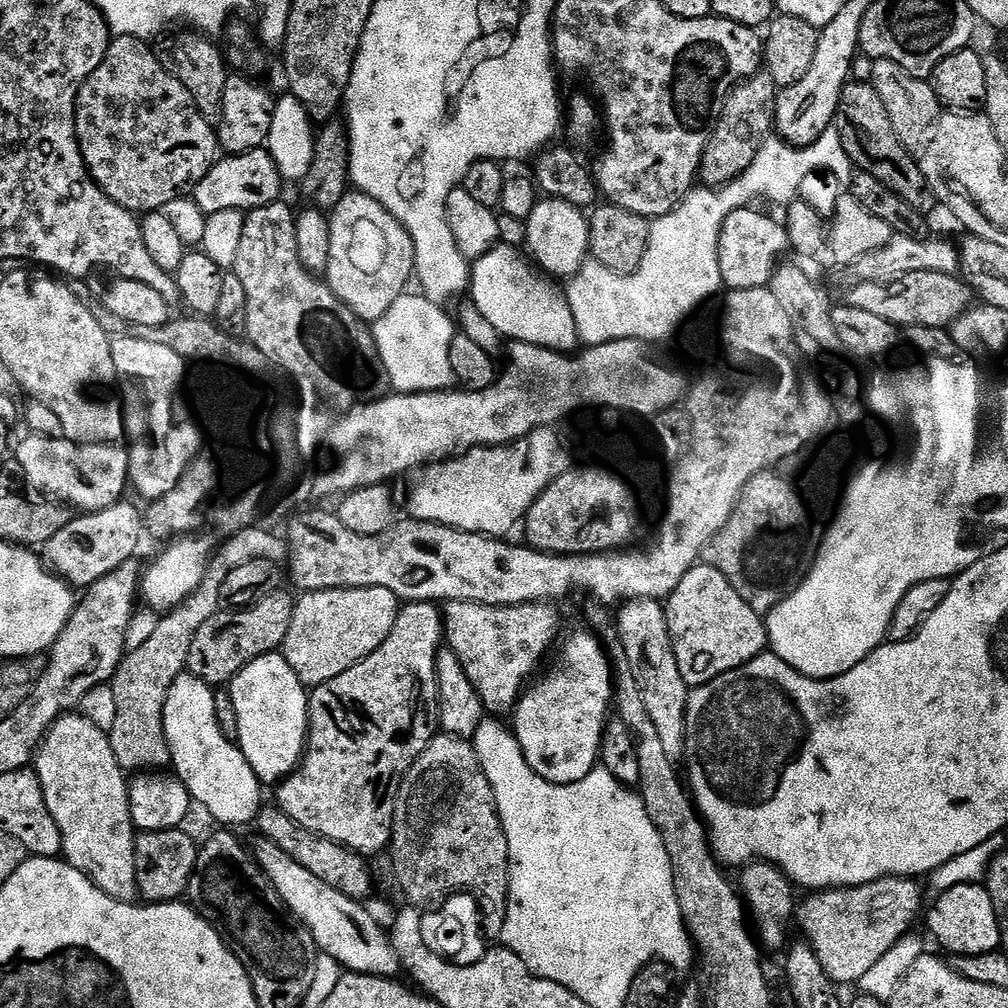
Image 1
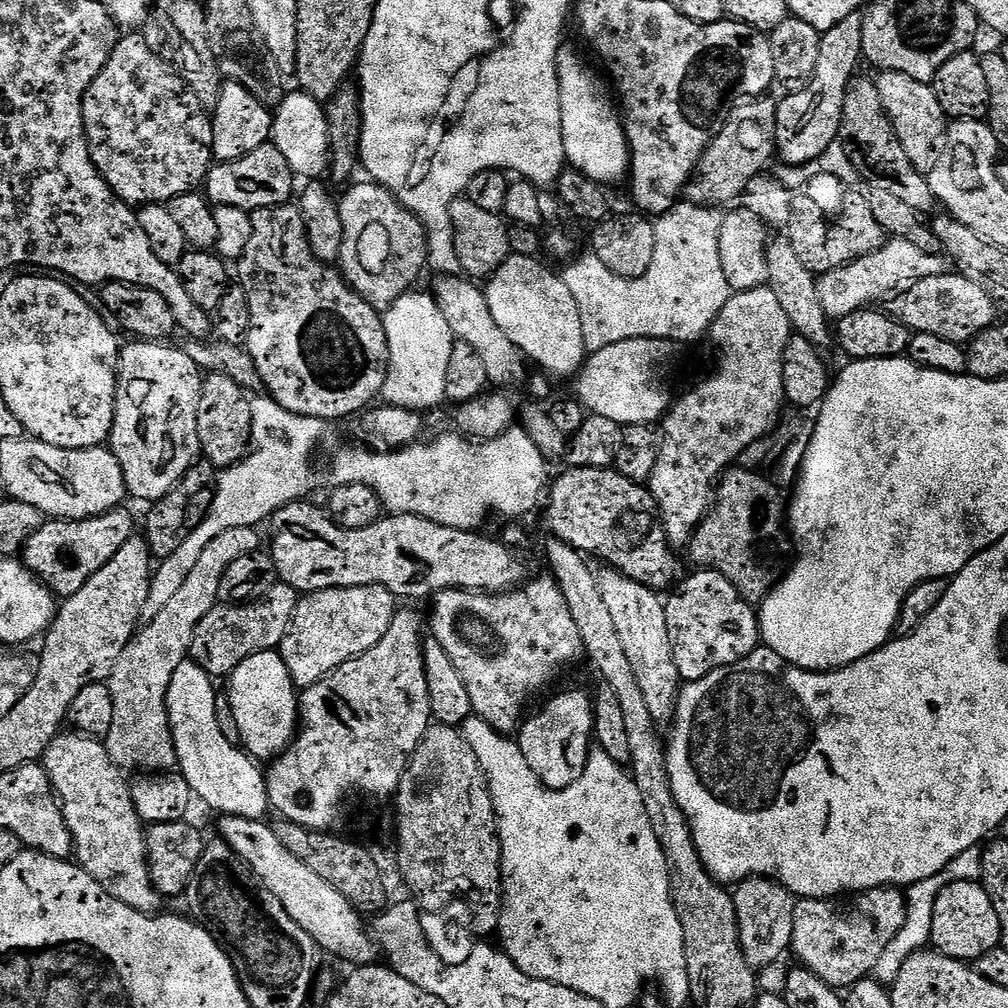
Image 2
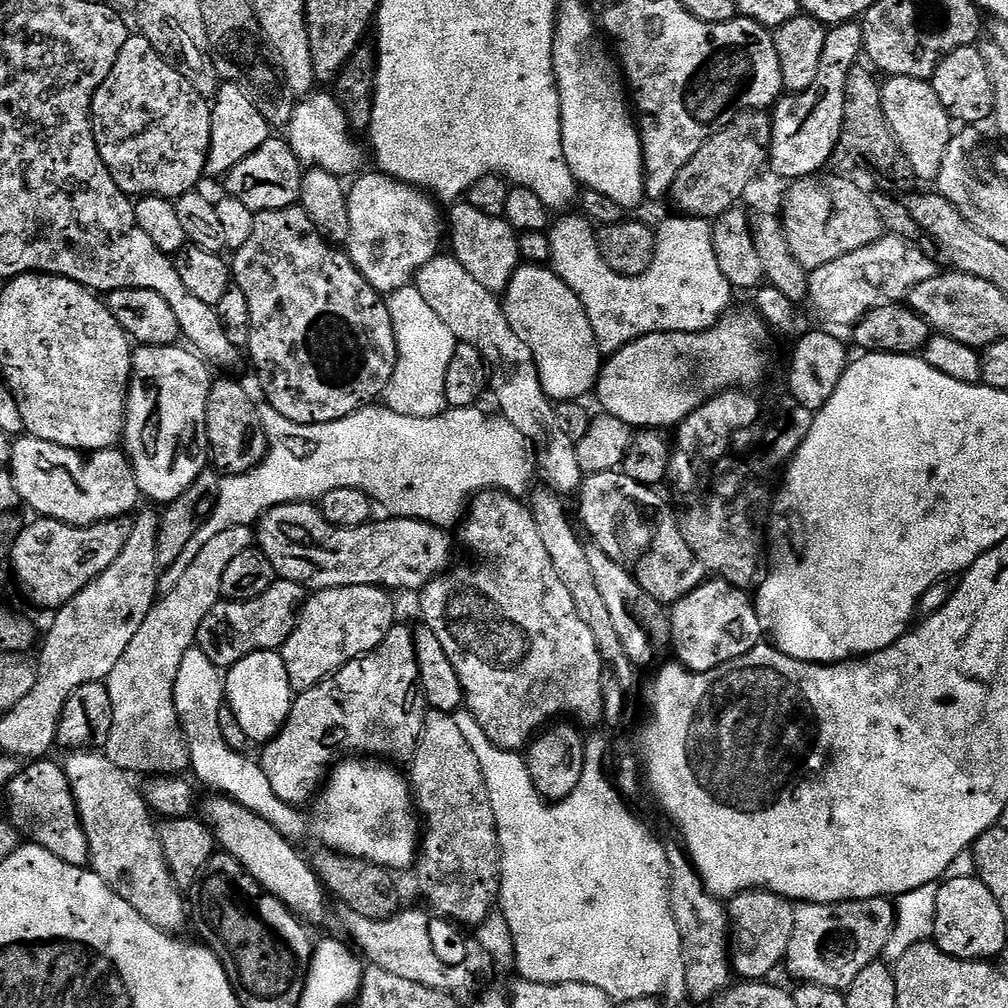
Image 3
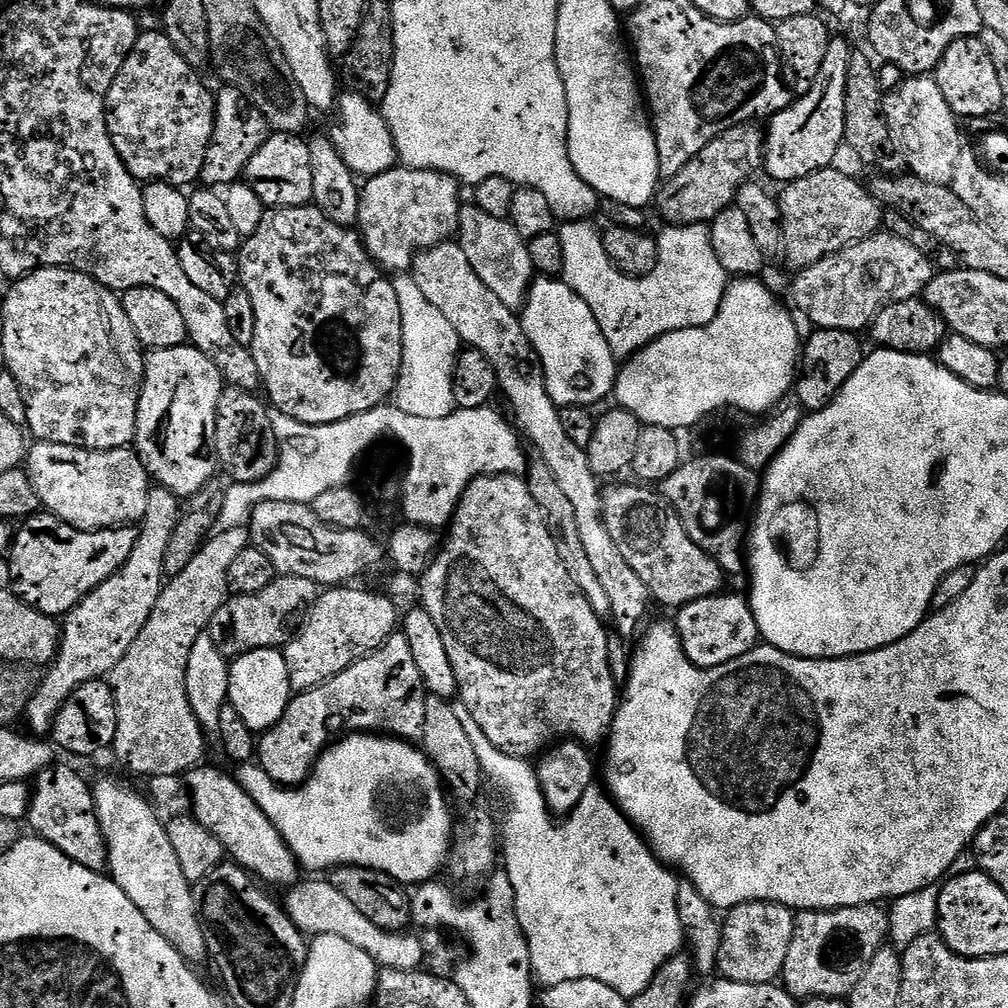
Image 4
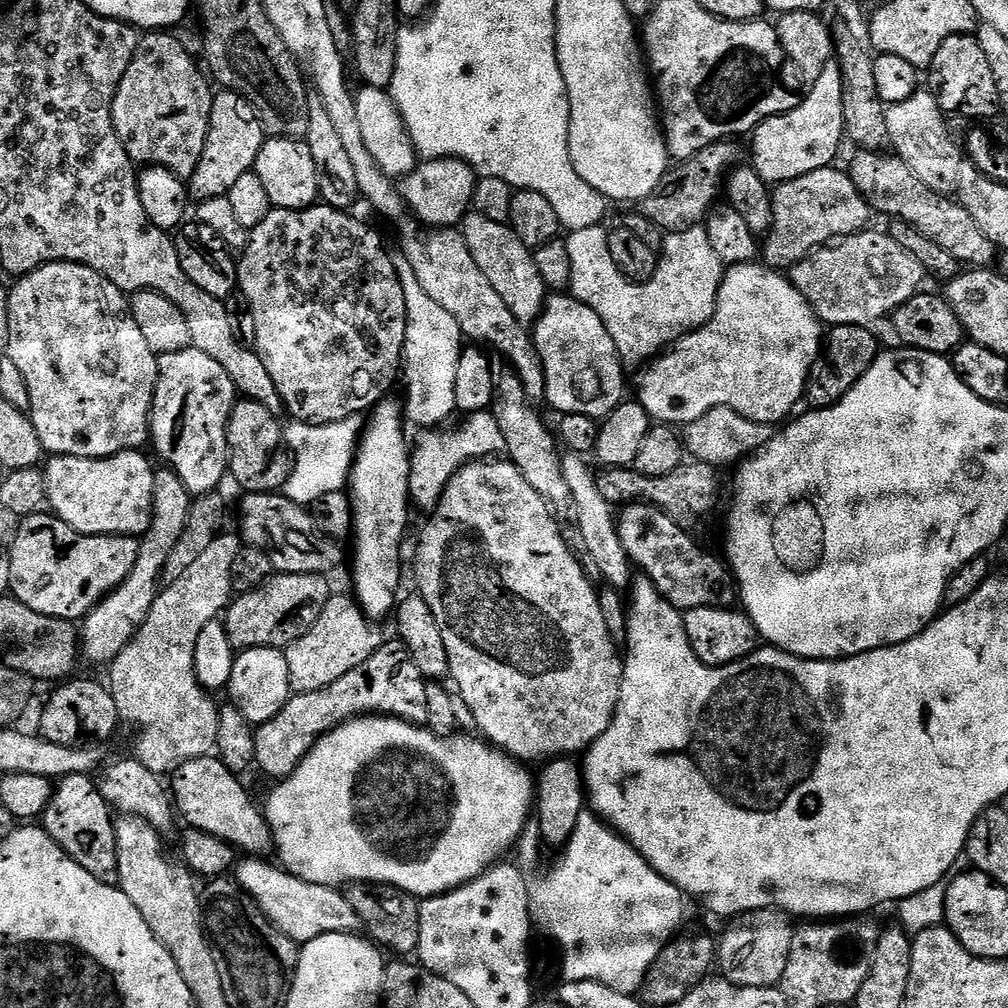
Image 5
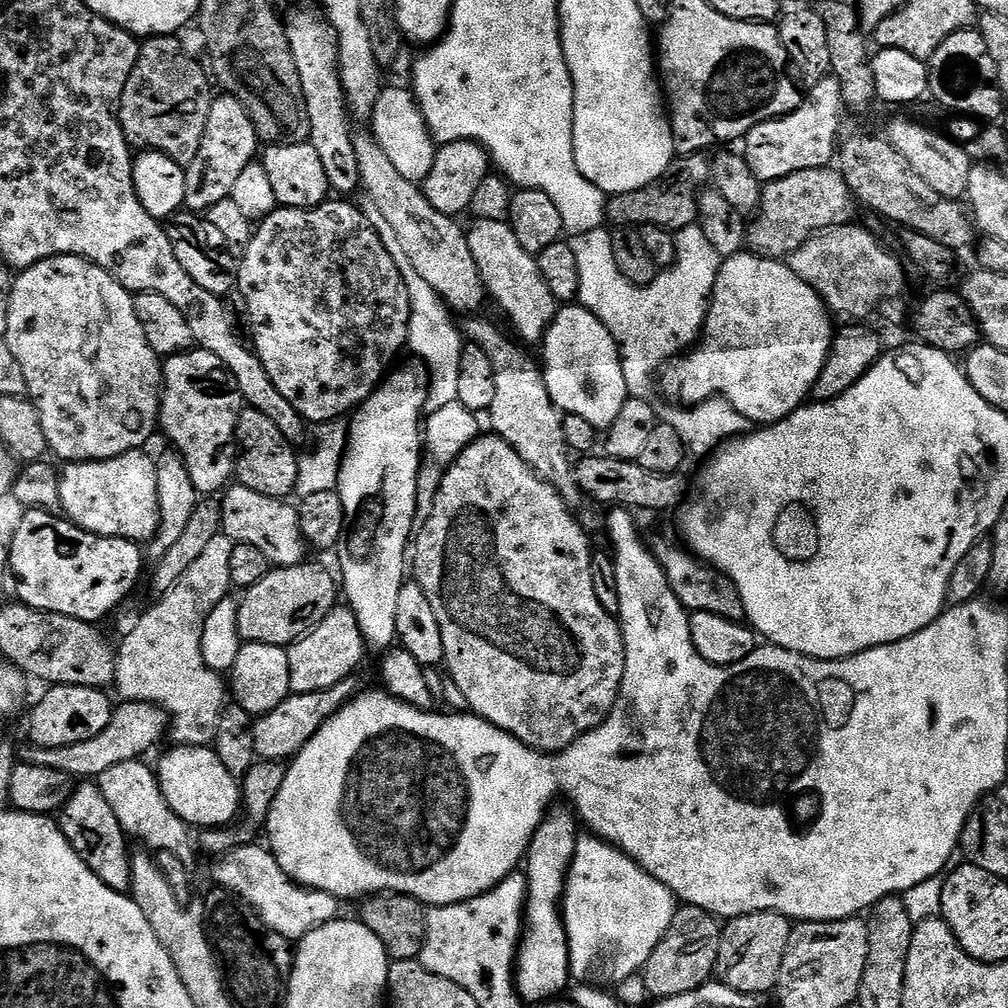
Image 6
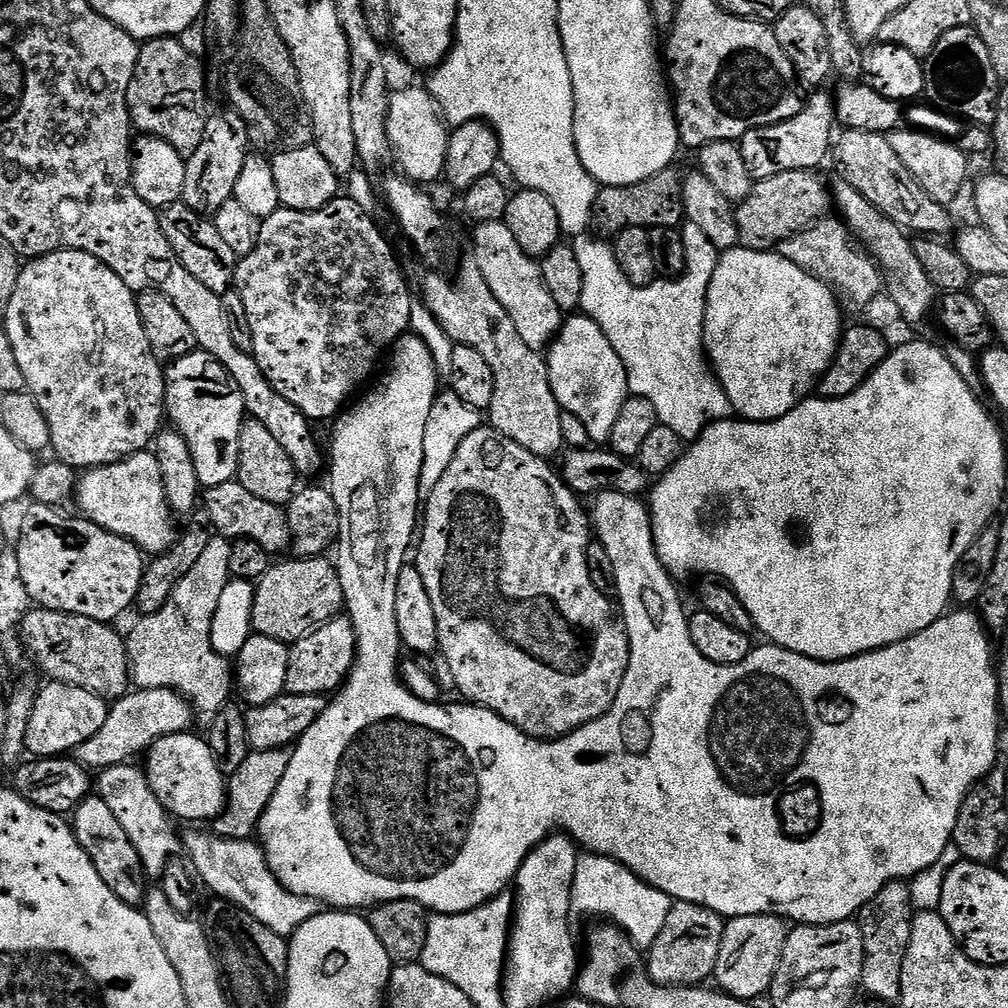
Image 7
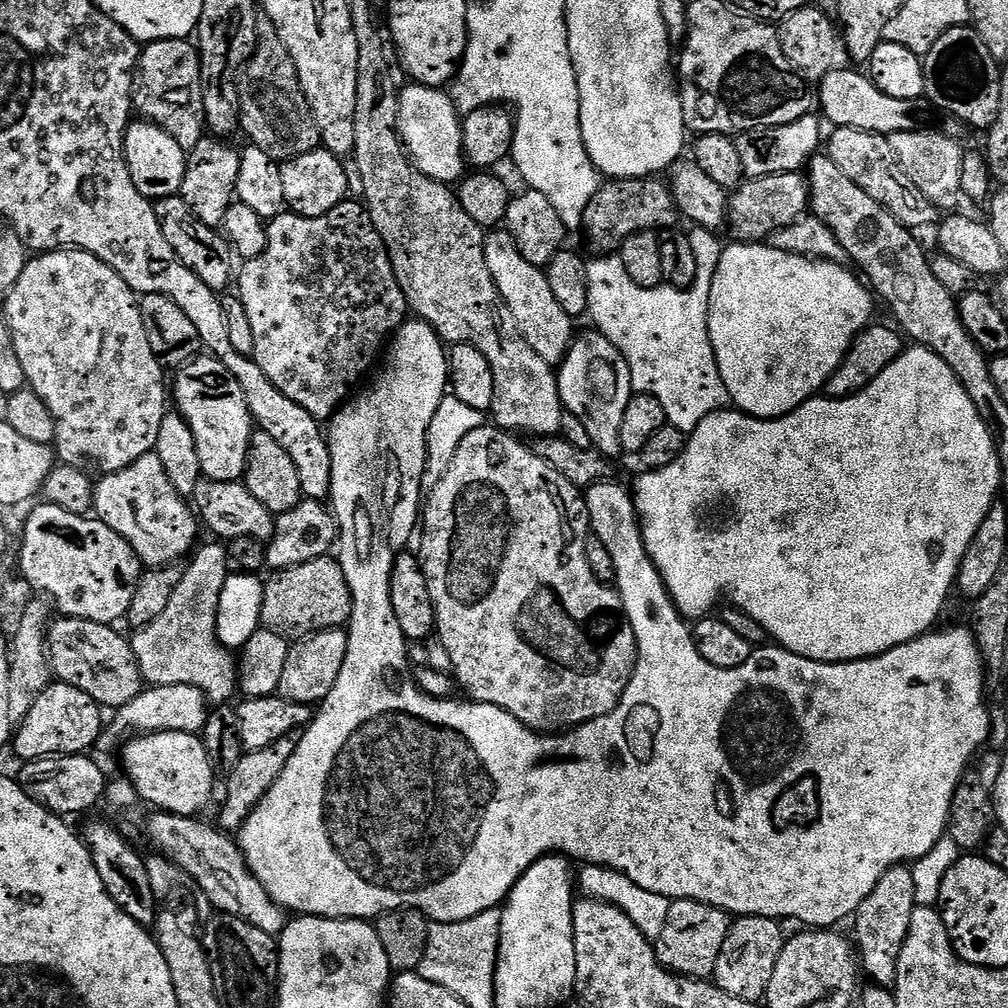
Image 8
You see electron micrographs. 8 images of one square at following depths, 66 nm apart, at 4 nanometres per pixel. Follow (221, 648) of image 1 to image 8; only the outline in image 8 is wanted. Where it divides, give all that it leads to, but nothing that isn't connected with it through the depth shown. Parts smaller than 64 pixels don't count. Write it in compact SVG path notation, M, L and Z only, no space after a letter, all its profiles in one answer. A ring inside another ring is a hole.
M327 555L267 577L260 615L261 625L267 631L279 632L281 636L295 642L316 632L343 629L351 619L352 595L350 586L346 586L346 574L342 574L339 559Z

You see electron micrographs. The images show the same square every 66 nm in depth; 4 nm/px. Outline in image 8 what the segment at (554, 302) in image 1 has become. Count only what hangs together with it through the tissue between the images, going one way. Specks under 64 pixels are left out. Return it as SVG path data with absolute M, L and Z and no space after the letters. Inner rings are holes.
M589 330L589 332L582 333L581 336L579 333L573 339L572 345L568 347L568 355L558 366L556 381L558 382L561 402L567 412L574 414L574 418L581 420L582 426L586 426L586 430L590 433L592 447L606 457L619 457L621 455L620 423L622 422L626 397L629 395L632 383L630 370L626 366L626 358L622 358L620 351L600 332Z

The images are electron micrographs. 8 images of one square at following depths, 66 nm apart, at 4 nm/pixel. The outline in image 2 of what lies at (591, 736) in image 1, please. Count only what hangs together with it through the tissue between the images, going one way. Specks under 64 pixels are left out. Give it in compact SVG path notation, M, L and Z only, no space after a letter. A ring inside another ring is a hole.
M560 692L541 712L536 712L533 716L531 713L521 723L518 729L520 749L526 758L526 763L530 765L530 770L538 774L538 778L547 788L565 788L570 786L570 782L578 782L578 778L582 778L582 770L586 766L590 751L590 737L594 732L593 703L593 697L589 693L587 696L584 692Z

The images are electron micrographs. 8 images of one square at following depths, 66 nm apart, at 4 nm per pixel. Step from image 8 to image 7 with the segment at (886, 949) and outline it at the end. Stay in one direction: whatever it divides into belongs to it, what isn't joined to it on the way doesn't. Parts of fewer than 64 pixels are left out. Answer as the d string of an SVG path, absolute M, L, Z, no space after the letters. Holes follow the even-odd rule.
M893 880L882 886L874 898L858 913L858 923L864 939L864 965L860 983L863 991L869 992L876 1000L885 1000L895 1005L902 990L902 962L908 953L912 933L912 889L903 880Z

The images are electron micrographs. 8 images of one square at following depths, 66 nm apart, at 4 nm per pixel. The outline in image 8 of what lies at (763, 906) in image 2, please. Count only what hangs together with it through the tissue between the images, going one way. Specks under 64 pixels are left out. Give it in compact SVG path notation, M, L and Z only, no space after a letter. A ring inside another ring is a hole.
M741 916L733 919L732 929L726 934L726 942L722 942L722 954L718 954L718 962L716 963L716 970L714 973L714 983L717 988L723 990L726 994L730 994L734 998L742 998L743 1000L750 1000L753 1002L763 1001L768 995L768 987L770 986L770 978L774 978L774 966L778 966L778 954L782 954L784 949L784 941L786 933L783 932L781 921L771 916Z

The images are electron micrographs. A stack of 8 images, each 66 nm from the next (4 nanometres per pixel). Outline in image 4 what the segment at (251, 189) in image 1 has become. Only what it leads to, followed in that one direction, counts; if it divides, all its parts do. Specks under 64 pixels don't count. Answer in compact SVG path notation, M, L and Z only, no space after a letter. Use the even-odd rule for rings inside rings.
M272 132L258 154L250 158L243 179L254 190L264 204L265 209L302 208L312 204L314 176L310 166L309 141L305 137L291 132Z

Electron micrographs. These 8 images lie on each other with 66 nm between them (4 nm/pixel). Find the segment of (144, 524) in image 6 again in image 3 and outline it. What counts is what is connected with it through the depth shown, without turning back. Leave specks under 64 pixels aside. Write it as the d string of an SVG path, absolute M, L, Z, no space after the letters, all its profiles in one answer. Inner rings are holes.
M25 434L12 445L10 471L21 501L29 504L37 517L61 520L63 524L83 526L118 520L127 517L127 512L135 513L136 503L142 500L132 466L120 450L85 454Z

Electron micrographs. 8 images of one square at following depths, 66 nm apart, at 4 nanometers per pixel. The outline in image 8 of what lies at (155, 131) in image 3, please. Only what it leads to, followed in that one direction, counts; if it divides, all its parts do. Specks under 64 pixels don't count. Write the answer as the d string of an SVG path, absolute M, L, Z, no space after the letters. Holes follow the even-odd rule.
M153 40L143 45L136 71L132 73L132 103L135 111L145 120L151 120L164 128L185 154L193 152L198 142L205 139L204 107L202 106L202 78L200 77L200 54L197 45L187 40Z

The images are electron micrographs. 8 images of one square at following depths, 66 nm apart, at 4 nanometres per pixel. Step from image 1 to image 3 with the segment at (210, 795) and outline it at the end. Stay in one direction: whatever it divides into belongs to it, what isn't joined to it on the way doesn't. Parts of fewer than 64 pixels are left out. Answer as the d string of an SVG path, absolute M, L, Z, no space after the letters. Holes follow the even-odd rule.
M193 646L190 650L186 650L182 658L182 667L178 669L178 682L174 682L174 706L178 710L178 718L184 728L184 736L188 740L188 753L192 759L191 771L193 773L196 771L197 778L206 787L216 787L212 789L215 789L217 793L236 800L242 806L246 806L246 810L266 818L266 822L270 822L270 826L274 826L274 830L281 832L286 839L293 842L299 841L299 836L304 836L308 832L308 820L300 813L303 811L299 807L282 802L282 798L278 798L274 790L270 790L270 781L267 780L266 774L255 759L247 760L249 758L247 755L226 746L222 738L222 730L218 730L218 714L225 704L224 676L221 669L216 668L214 662L210 662L210 658L206 658L206 654L202 654L200 648Z

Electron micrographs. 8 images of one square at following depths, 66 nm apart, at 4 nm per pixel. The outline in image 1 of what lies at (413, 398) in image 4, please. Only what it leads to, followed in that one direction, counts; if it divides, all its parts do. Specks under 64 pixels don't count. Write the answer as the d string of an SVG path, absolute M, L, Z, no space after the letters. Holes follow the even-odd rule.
M395 311L385 314L383 318L375 321L374 324L374 349L380 355L380 364L384 367L384 372L388 375L388 384L393 393L407 394L409 392L427 392L428 375L432 372L432 367L439 362L440 356L449 355L448 348L452 345L454 335L454 320L448 316L396 316Z

